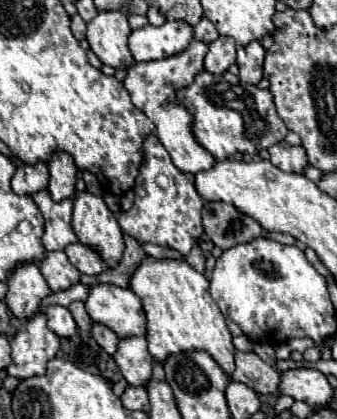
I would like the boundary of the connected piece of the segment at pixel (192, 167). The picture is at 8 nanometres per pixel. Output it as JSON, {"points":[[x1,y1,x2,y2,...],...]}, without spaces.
{"points":[[193,39,189,43,189,47,181,53,175,53,171,57,165,57,165,59,159,59,159,61,149,61,149,63,135,63,131,65,123,85,127,87,129,95,131,95,131,101,137,109,141,109,157,127,157,137,159,141,163,143,163,147,169,151,173,163,177,169,185,171,185,173,201,173,201,171,207,171,213,167,215,163,215,157,205,151,195,139,193,139,193,133,191,133,191,115,189,111,185,111,183,105,179,105,175,101,175,89,179,87,185,87,193,81,193,77,203,71,203,59,205,59,205,53,207,53,209,45,199,41,199,39]]}

